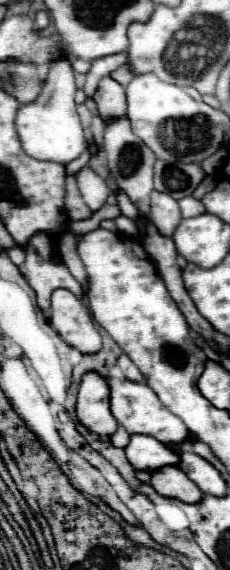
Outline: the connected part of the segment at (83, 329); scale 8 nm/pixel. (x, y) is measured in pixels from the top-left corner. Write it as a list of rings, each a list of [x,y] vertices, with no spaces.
[[[55,290],[51,296],[51,326],[59,336],[83,354],[93,354],[101,346],[101,334],[95,330],[91,314],[81,298],[69,290]]]

